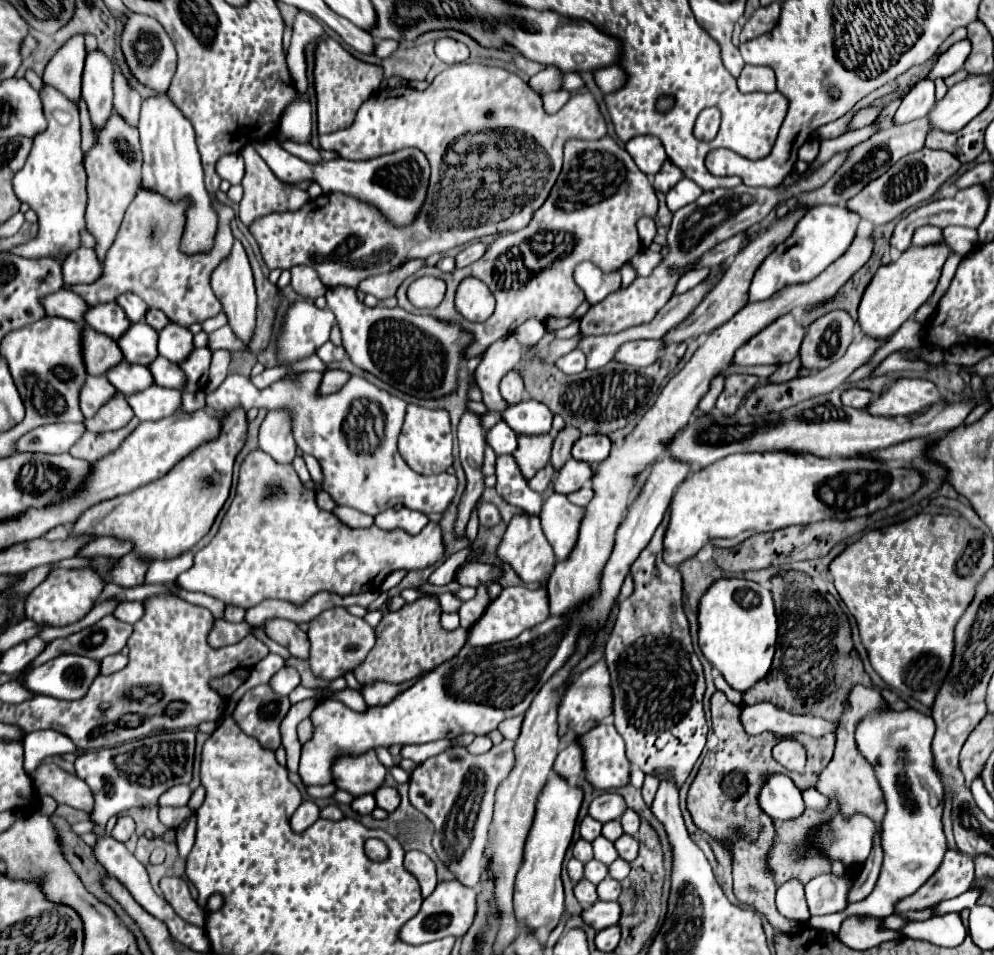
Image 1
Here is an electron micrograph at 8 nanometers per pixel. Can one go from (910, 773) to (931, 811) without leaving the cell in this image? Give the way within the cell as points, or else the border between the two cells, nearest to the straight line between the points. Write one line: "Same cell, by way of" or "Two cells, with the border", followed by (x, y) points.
Same cell, by way of (930, 811)

